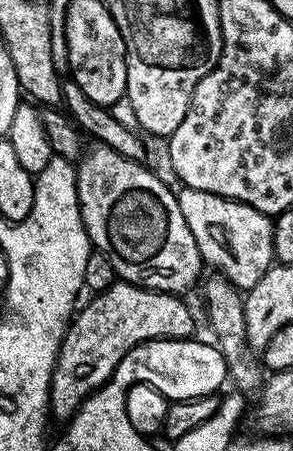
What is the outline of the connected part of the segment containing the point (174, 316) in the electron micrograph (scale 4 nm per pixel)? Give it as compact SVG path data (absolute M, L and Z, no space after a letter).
M118 281L110 289L93 294L92 300L75 312L56 354L52 384L46 388L51 414L71 420L76 410L114 373L114 369L139 343L151 339L191 339L196 327L192 311L179 295L152 291Z

